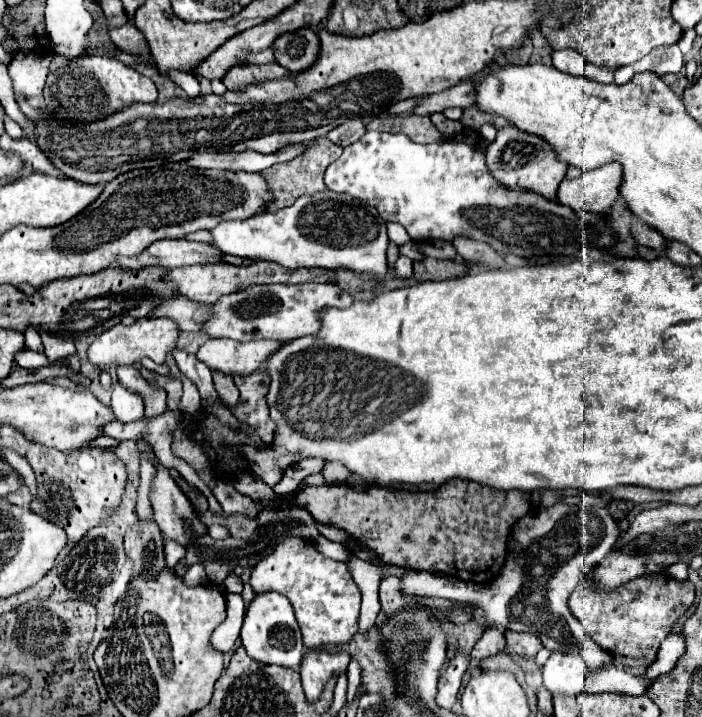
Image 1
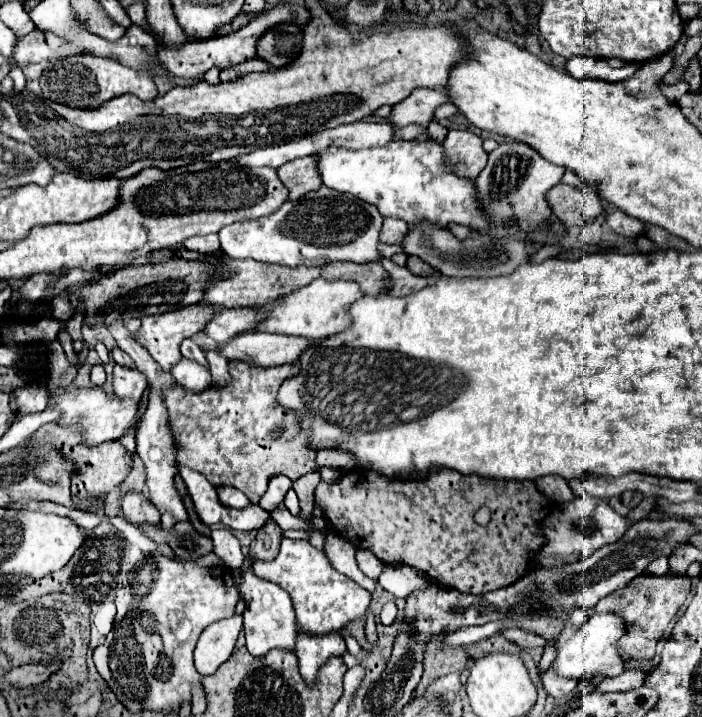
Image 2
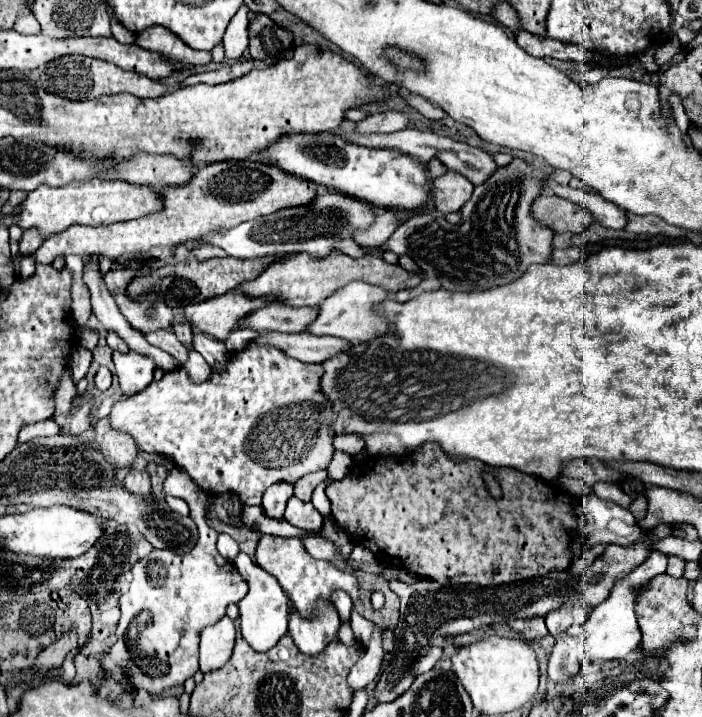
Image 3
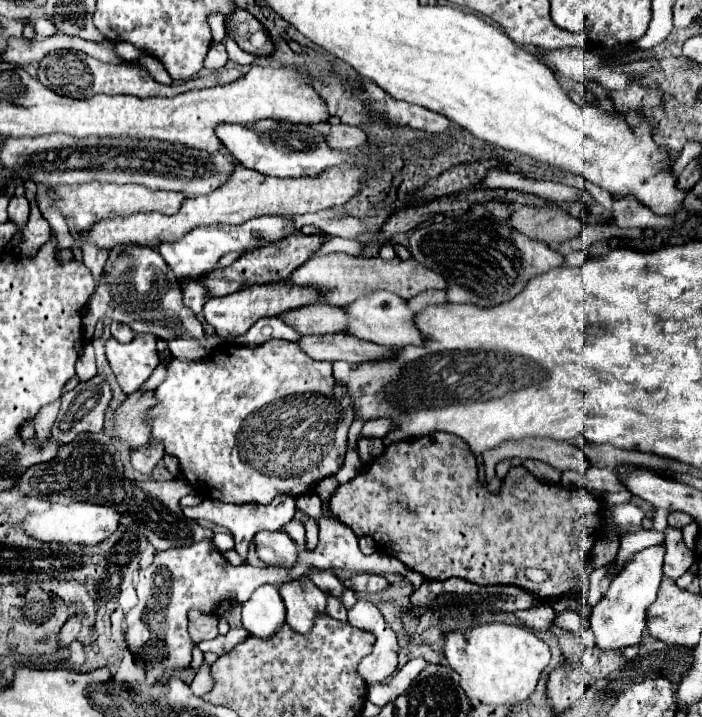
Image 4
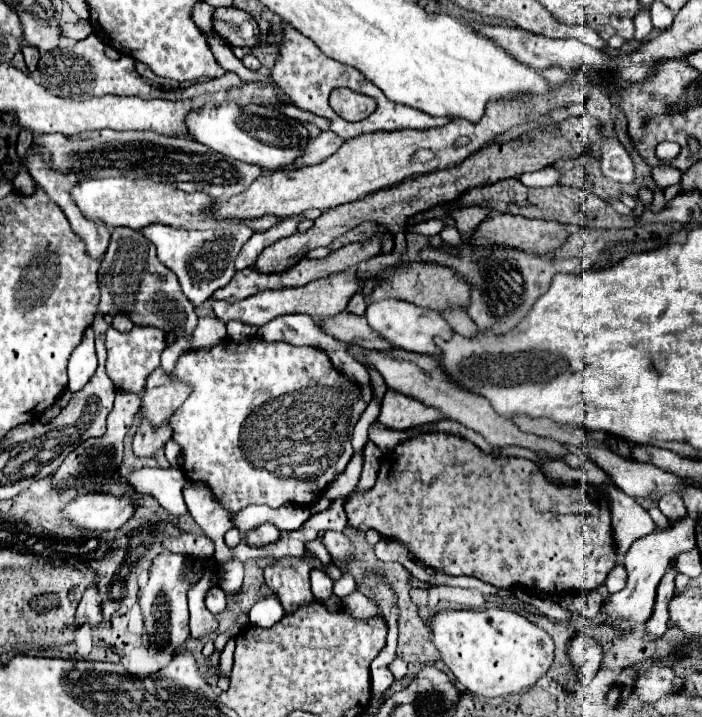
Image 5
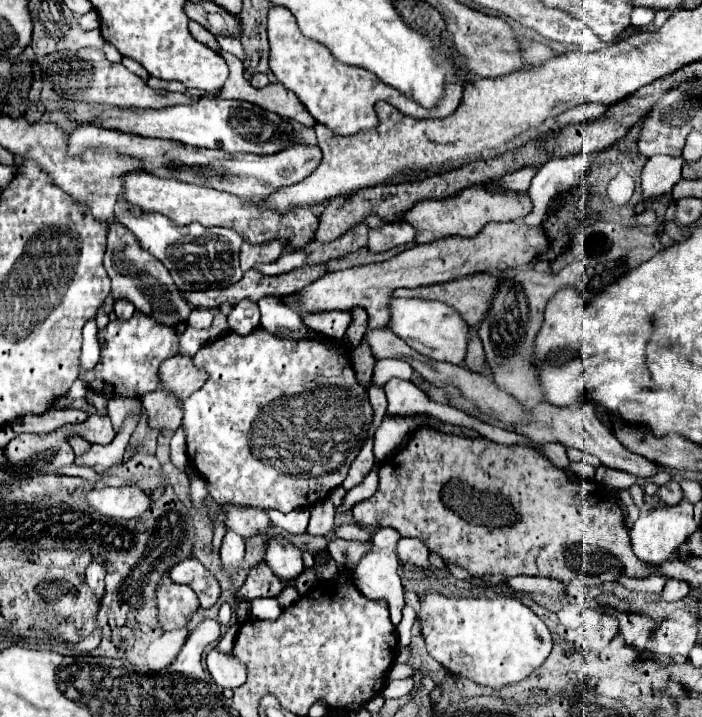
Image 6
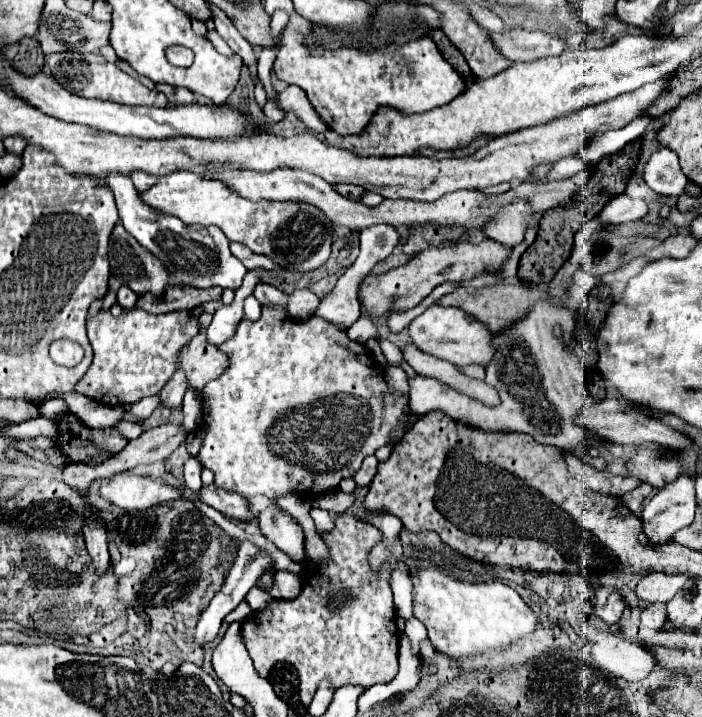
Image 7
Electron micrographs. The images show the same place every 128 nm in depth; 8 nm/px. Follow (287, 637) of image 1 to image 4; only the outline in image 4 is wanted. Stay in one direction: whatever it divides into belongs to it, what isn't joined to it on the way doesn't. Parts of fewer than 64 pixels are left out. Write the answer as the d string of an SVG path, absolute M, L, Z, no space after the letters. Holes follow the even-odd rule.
M276 496L274 502L268 505L260 504L224 504L224 502L216 502L216 500L204 500L204 504L198 504L194 508L184 508L184 514L192 520L200 520L200 518L206 518L206 520L212 520L214 524L220 524L224 528L228 528L236 540L236 552L240 554L240 558L244 560L246 564L246 554L248 554L248 544L250 540L254 538L256 532L260 530L280 530L284 528L292 516L294 516L294 510L296 510L296 498L294 496ZM272 584L260 586L242 604L242 626L250 636L268 640L286 622L284 602Z

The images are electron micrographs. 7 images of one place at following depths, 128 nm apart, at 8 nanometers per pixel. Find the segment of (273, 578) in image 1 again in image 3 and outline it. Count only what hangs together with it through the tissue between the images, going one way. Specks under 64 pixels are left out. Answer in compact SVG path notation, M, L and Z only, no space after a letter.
M260 536L258 548L256 548L256 564L266 570L268 574L272 574L280 586L284 588L284 592L288 594L294 610L302 616L302 618L314 618L316 616L316 604L318 600L324 602L332 602L332 594L336 590L344 590L350 594L352 602L358 604L360 602L360 584L352 574L344 574L340 572L334 564L324 562L324 560L316 560L308 554L308 550L304 548L300 538L280 538L280 536Z

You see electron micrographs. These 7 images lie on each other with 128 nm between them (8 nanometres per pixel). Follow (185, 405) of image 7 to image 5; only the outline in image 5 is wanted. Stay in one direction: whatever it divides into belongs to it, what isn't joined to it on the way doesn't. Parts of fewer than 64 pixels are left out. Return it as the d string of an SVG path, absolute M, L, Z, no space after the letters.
M170 440L170 442L164 446L164 450L166 450L166 458L168 458L170 466L178 468L178 466L182 464L182 458L180 458L180 446L178 446L174 440Z

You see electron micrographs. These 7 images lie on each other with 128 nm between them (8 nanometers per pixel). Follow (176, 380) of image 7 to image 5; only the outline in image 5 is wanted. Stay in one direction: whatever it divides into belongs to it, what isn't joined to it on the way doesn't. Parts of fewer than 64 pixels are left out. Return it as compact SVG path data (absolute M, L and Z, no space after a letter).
M142 422L136 430L132 450L136 456L154 456L172 436L172 428L162 424L160 428L152 428L148 422Z

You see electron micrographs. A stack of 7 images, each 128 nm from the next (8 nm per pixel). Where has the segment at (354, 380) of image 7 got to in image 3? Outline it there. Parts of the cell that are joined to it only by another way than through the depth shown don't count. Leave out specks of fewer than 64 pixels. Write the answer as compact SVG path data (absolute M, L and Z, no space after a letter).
M248 346L230 356L222 374L212 372L210 380L202 384L190 382L184 370L164 374L162 380L152 382L142 392L118 400L112 406L108 420L114 430L136 438L140 450L162 454L178 468L186 470L206 494L234 492L244 504L258 506L264 490L274 482L294 484L310 472L324 470L334 456L334 434L330 430L334 414L320 394L320 370L320 364L304 364L288 358L274 346Z

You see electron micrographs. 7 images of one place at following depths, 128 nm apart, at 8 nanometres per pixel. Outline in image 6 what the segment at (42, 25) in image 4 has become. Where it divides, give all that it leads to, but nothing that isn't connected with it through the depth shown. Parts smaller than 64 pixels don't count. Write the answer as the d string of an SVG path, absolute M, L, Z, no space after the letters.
M92 10L92 12L88 12L88 14L84 14L80 20L78 20L78 24L80 24L80 28L84 30L84 32L90 32L90 30L96 30L100 24L98 24L100 20L98 20L98 16L96 16L96 10Z

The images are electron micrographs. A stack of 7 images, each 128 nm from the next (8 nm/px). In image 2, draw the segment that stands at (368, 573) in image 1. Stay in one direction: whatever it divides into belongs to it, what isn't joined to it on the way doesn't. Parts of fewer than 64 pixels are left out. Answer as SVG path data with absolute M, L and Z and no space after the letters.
M332 532L328 534L326 542L328 542L328 544L326 544L324 552L326 552L326 556L330 558L332 566L334 566L338 572L342 572L342 574L346 574L348 578L352 578L354 582L358 582L364 590L368 590L368 592L372 594L374 588L376 588L376 584L374 584L372 578L368 578L364 572L360 572L360 568L358 568L358 564L356 564L356 548L354 548L348 540L344 540L343 537L336 536L336 534Z

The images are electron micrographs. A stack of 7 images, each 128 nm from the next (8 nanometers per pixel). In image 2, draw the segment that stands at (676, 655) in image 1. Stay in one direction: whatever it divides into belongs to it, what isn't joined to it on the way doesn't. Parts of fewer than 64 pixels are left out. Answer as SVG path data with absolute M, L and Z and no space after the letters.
M626 670L622 676L618 676L618 678L604 678L600 684L598 684L598 692L610 692L610 690L622 690L622 692L626 692L626 690L632 690L632 688L638 688L640 684L644 684L644 680L646 680L646 676L648 676L648 672L650 670L646 670L646 672L642 672L642 670Z

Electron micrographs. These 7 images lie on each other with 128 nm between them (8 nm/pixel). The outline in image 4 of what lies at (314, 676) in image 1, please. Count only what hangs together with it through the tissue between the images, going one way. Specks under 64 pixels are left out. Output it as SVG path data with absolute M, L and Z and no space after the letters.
M306 578L282 584L278 590L286 604L286 624L298 634L306 636L306 632L312 630L316 616L326 614L328 594Z

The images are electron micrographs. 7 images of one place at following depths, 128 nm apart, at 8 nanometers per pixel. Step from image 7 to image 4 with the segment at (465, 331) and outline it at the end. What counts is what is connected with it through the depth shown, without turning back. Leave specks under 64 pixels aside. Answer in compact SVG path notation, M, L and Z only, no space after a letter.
M380 290L380 292L370 292L366 296L360 296L352 304L344 306L344 312L348 318L346 334L352 334L360 340L368 340L374 344L390 346L390 348L400 348L406 344L420 344L422 342L422 334L418 332L418 328L412 322L414 312L410 312L406 308L406 302L392 292Z

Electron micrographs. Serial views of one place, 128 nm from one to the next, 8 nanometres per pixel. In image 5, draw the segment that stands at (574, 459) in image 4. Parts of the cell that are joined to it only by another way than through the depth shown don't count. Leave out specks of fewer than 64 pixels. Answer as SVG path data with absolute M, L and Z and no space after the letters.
M350 344L348 346L348 352L352 352L352 356L378 370L382 374L382 378L386 380L386 386L390 390L396 390L396 392L402 392L426 406L432 406L436 410L440 410L444 416L460 422L462 426L482 434L486 438L486 442L496 450L496 448L504 448L504 446L520 446L520 448L528 448L536 454L546 454L548 458L554 458L554 460L564 460L566 454L568 454L568 448L552 438L544 438L544 436L536 436L536 434L528 434L528 432L522 432L514 422L510 420L504 420L500 418L494 408L488 404L488 400L484 400L482 396L476 396L472 392L466 392L462 388L458 388L456 384L452 384L442 368L438 366L438 360L434 356L428 356L428 354L416 354L416 352L408 352L408 350L402 350L402 348L390 348L390 350L384 350L384 352L378 352L378 350L368 350L368 348L360 348L358 344Z

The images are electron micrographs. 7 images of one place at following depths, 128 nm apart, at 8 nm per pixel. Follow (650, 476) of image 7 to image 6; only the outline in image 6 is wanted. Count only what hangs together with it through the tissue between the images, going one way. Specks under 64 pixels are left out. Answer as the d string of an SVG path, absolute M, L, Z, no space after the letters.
M672 480L672 482L664 484L664 486L660 486L658 498L660 498L660 502L664 502L664 504L680 504L680 500L682 500L680 484Z

